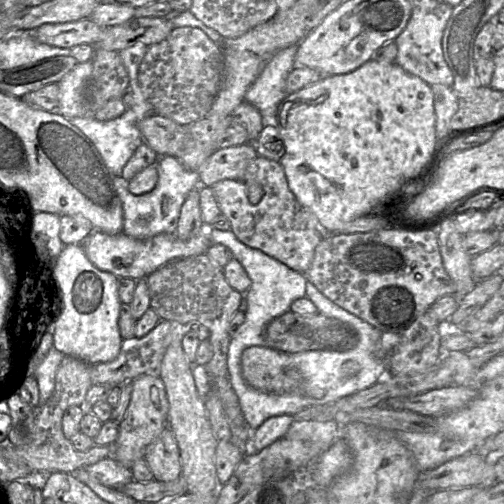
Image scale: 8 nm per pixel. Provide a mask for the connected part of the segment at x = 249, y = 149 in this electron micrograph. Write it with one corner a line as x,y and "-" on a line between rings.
253,143
217,150
198,169
202,186
212,187
224,179
244,180
247,166
258,156

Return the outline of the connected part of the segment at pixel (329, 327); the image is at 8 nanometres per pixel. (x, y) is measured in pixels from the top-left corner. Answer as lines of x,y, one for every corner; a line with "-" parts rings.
289,310
288,312
284,313
283,315
273,319
266,326
266,328
265,328
265,340
266,340
266,346
260,346
260,347
269,347
269,348
272,348
272,349
275,349
277,351
284,352
287,354
294,354
294,353
306,352
306,351
339,351
339,352
344,352
344,351
350,350
351,348
353,348
357,344
357,331
353,326
351,326
345,322
342,322
338,319
330,318
330,317
327,317
325,315
322,315
321,313
317,313
315,315
299,315
299,314
293,313

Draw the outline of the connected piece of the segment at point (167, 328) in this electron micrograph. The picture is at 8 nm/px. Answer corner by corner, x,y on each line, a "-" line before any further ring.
161,320
157,326
143,337
124,339
119,355
112,361
91,365
92,385
112,383
123,386
135,378
147,374
158,373
164,354
173,341
182,341
187,327
178,322

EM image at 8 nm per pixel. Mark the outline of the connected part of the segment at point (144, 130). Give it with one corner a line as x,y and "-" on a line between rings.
152,114
138,123
144,142
158,156
174,156
177,158
183,142
183,125
173,120

